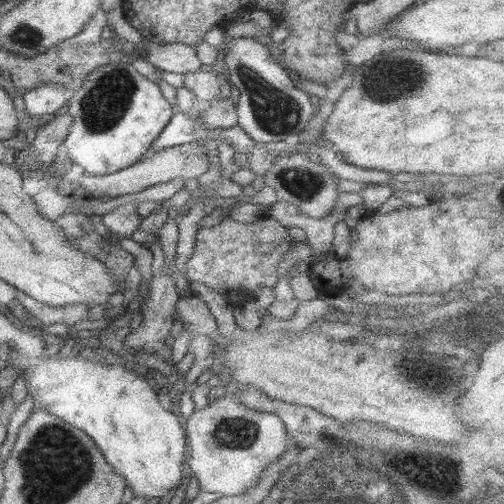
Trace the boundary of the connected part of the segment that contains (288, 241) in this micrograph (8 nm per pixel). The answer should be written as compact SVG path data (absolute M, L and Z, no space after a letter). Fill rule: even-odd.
M268 216L251 224L235 222L229 217L218 226L197 230L194 254L187 262L186 278L189 282L203 282L212 290L227 296L228 304L235 306L252 295L260 285L276 288L280 280L278 263L288 259L288 251L299 244L308 245L308 242L306 239L294 241L286 227Z

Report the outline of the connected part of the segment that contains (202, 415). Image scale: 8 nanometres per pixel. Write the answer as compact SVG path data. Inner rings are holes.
M230 395L204 408L195 409L186 419L185 434L187 434L187 445L192 450L188 466L196 476L200 490L215 492L222 497L246 493L250 487L256 485L260 473L287 451L288 434L278 415L246 408L240 402L232 400Z

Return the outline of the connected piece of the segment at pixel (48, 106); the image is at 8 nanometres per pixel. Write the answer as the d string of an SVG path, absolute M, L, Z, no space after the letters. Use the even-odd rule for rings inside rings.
M45 81L32 90L26 90L22 95L22 102L28 116L42 116L62 108L68 96L69 91L64 85L56 84L55 81Z

